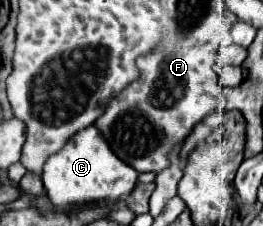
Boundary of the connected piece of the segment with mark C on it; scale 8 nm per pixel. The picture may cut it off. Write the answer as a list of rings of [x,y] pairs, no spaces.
[[[93,124],[89,130],[79,130],[79,134],[75,134],[75,138],[67,142],[67,146],[63,146],[63,150],[47,158],[41,180],[51,202],[63,210],[69,206],[81,206],[91,202],[125,200],[137,184],[137,172],[113,154],[105,138],[99,134],[97,126]]]

